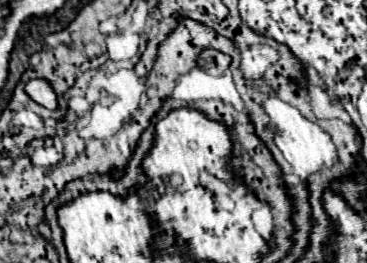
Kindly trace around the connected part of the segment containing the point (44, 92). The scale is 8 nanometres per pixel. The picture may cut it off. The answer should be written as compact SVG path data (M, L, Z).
M30 79L26 83L26 93L36 101L40 103L42 107L46 109L56 109L58 107L58 101L56 101L56 93L52 89L52 85L46 81L46 79Z

